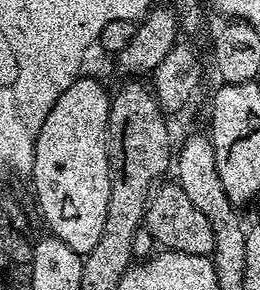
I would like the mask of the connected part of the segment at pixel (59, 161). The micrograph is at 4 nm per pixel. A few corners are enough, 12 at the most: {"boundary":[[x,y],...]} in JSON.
{"boundary":[[77,78],[37,133],[48,232],[88,255],[111,178],[111,96]]}

